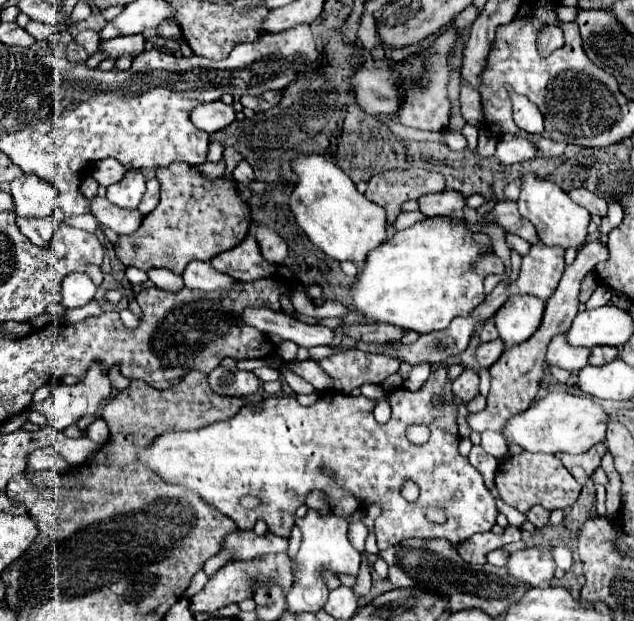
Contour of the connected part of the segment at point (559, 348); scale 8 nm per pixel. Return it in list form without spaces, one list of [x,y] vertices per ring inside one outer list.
[[[561,333],[561,335],[555,335],[551,339],[551,343],[549,343],[547,363],[549,365],[557,365],[561,369],[569,369],[571,373],[577,373],[579,367],[587,365],[589,355],[591,355],[591,349],[569,345],[565,333]]]

